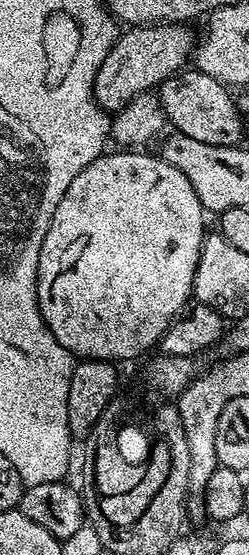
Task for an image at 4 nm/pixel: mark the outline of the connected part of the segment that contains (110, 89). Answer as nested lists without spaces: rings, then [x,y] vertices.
[[[183,22],[140,24],[120,34],[97,72],[94,97],[99,107],[108,114],[121,112],[133,97],[154,89],[186,69],[197,47],[196,33],[187,28],[190,27]]]

